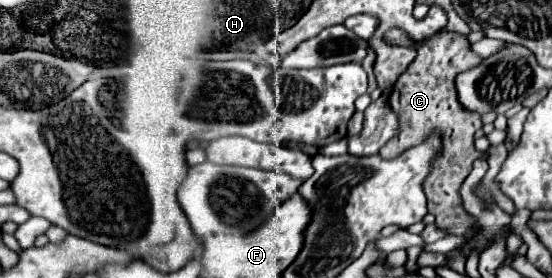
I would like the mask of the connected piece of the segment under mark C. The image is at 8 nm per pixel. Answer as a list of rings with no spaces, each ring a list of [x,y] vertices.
[[[390,29],[384,35],[384,41],[390,45],[414,45],[416,59],[414,63],[400,75],[390,95],[390,107],[398,115],[398,135],[392,137],[382,149],[380,155],[384,159],[396,159],[406,149],[424,143],[430,133],[440,135],[440,153],[436,153],[432,161],[432,171],[424,179],[424,193],[428,199],[428,211],[436,217],[436,227],[448,235],[466,235],[474,225],[476,219],[462,207],[460,199],[460,185],[472,171],[472,163],[476,159],[488,159],[488,151],[476,151],[474,147],[474,133],[482,127],[480,115],[468,111],[458,101],[456,93],[456,75],[472,69],[474,65],[482,63],[482,57],[470,53],[470,41],[466,35],[458,35],[454,31],[438,31],[424,41],[410,41],[408,33],[402,29]]]

